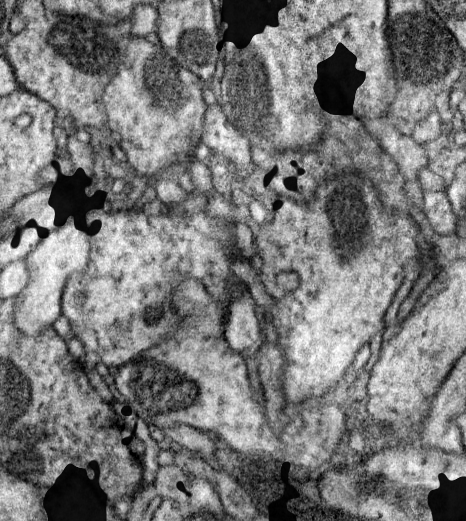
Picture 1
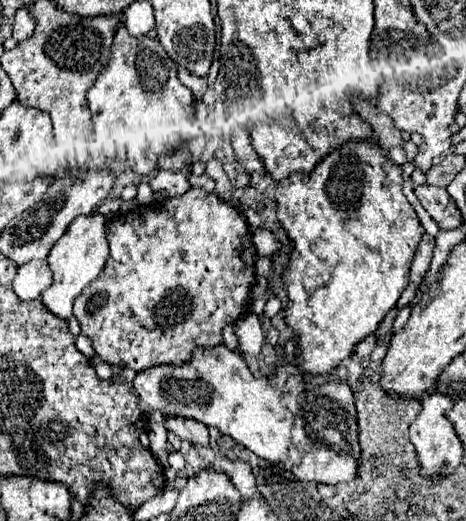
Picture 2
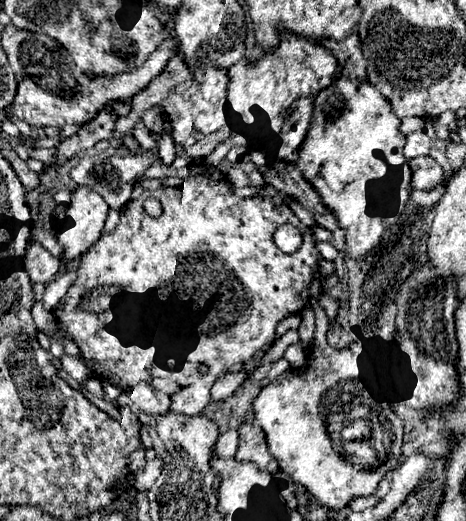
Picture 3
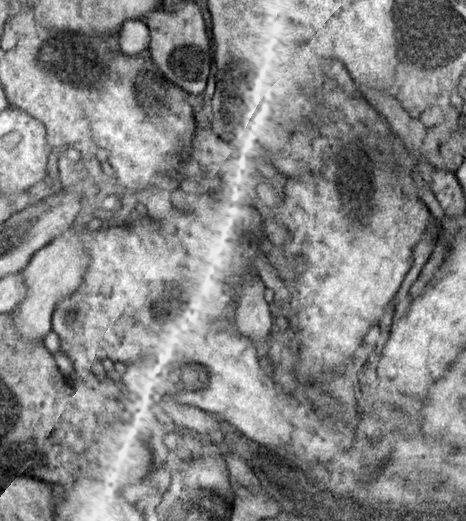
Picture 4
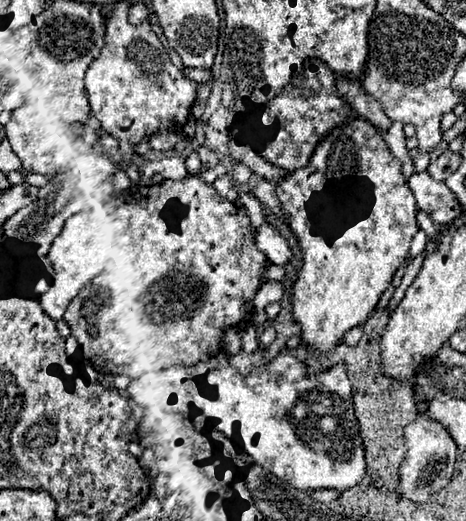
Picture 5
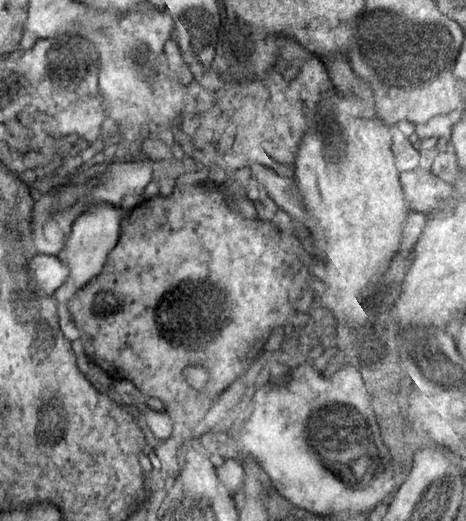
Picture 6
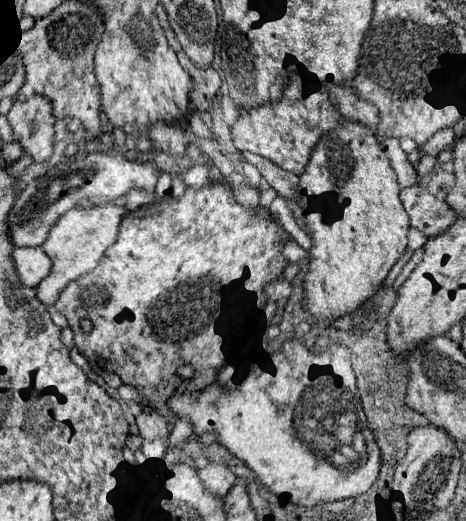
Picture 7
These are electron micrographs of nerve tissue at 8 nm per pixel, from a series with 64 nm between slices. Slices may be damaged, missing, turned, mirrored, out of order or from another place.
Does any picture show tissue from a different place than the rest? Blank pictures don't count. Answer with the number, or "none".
none

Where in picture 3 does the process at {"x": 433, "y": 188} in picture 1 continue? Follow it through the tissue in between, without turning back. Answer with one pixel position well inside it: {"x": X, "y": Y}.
{"x": 413, "y": 44}

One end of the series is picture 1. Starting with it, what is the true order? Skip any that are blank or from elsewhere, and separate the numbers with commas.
1, 4, 2, 5, 7, 6, 3

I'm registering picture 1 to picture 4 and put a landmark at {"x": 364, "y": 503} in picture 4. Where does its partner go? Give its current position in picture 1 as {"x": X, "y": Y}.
{"x": 354, "y": 520}

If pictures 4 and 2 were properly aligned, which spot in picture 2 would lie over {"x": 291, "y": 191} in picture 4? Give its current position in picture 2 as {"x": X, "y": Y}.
{"x": 281, "y": 200}

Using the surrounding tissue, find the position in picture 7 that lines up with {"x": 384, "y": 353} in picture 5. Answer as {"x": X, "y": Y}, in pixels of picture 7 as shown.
{"x": 382, "y": 348}

